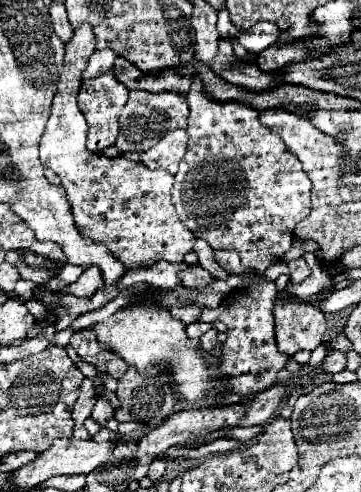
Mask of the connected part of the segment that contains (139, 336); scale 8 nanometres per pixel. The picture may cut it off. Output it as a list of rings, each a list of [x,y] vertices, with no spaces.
[[[148,304],[148,306],[150,308],[126,308],[124,312],[116,312],[114,316],[110,316],[110,320],[94,324],[92,330],[98,332],[100,344],[104,344],[106,348],[114,350],[128,366],[148,368],[150,364],[168,364],[172,368],[174,392],[182,394],[184,400],[190,402],[190,404],[198,404],[198,402],[206,400],[210,390],[220,390],[222,388],[222,380],[212,380],[210,378],[210,368],[206,366],[206,360],[202,358],[202,352],[186,336],[186,326],[180,324],[178,320],[172,320],[172,316],[168,316],[168,312],[160,312],[160,308],[152,308],[152,304]]]

